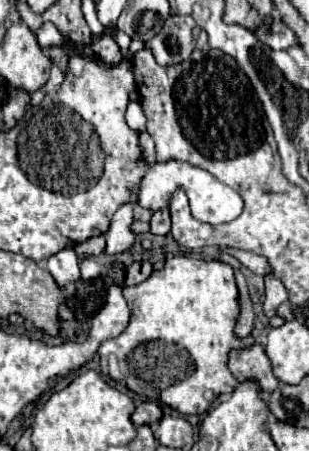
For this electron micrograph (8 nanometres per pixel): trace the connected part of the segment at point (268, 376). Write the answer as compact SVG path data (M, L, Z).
M258 343L232 351L228 367L238 381L254 381L262 391L274 391L280 385L272 373L272 365L264 353L264 347Z

